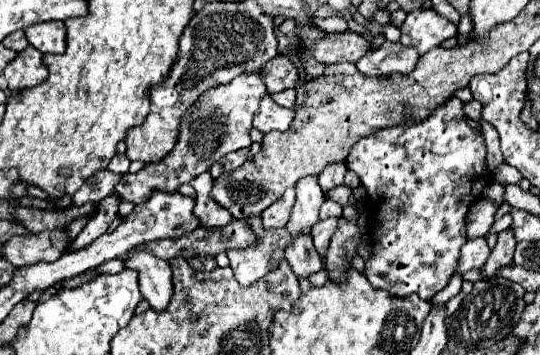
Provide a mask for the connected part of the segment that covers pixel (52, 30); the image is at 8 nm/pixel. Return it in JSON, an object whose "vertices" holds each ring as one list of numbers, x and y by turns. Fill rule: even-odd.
{"vertices":[[46,21,26,29,30,45,42,53,64,53,66,51,66,27,62,21]]}

